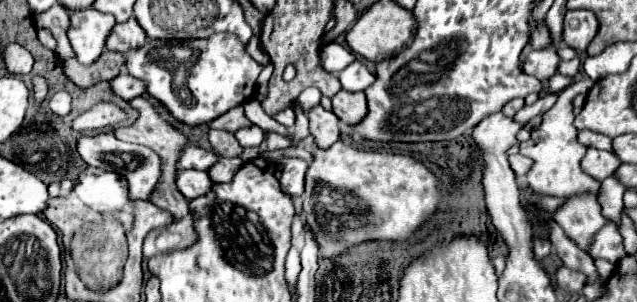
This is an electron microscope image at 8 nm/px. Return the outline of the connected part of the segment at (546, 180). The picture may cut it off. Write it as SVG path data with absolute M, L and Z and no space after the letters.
M582 77L568 85L560 95L556 105L544 113L542 125L530 133L530 139L520 143L520 155L530 157L534 165L526 173L528 185L534 193L540 195L554 195L554 197L570 197L574 193L582 193L582 189L594 189L594 195L598 193L598 181L592 177L586 177L580 169L580 159L586 153L586 147L578 143L576 139L576 127L572 125L572 97L576 97L582 91L588 91L594 85L590 77Z

